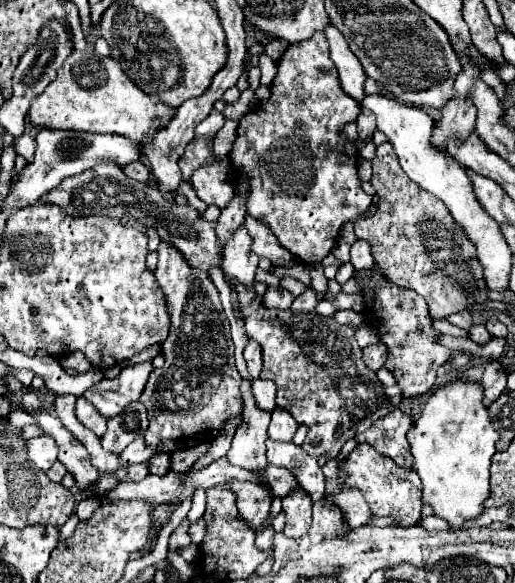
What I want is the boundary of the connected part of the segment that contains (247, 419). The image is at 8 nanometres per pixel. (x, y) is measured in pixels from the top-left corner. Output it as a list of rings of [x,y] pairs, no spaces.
[[[242,378],[240,394],[244,400],[242,422],[238,424],[238,430],[232,438],[232,446],[226,456],[236,466],[260,472],[262,468],[268,466],[264,442],[268,438],[266,428],[270,424],[270,412],[258,408],[252,396],[252,380]]]

